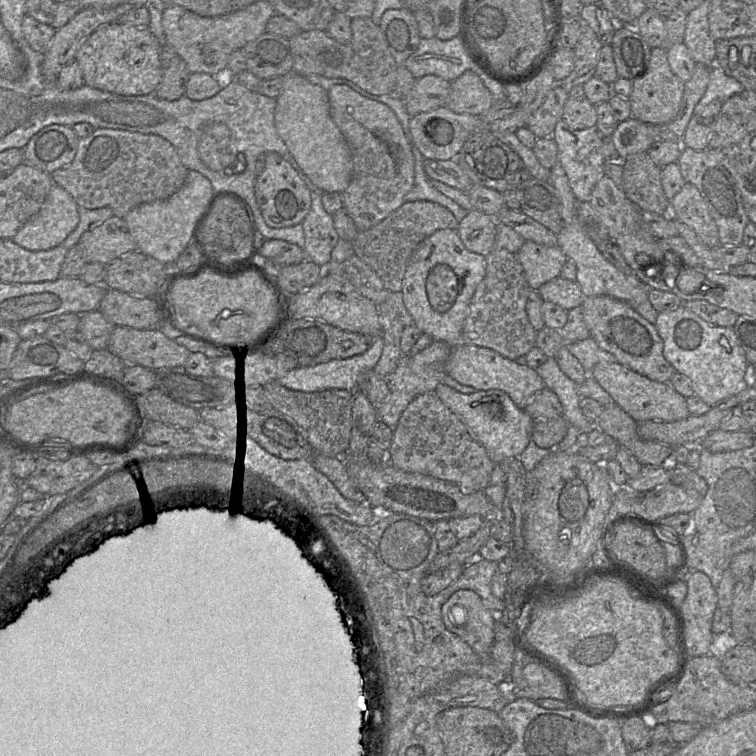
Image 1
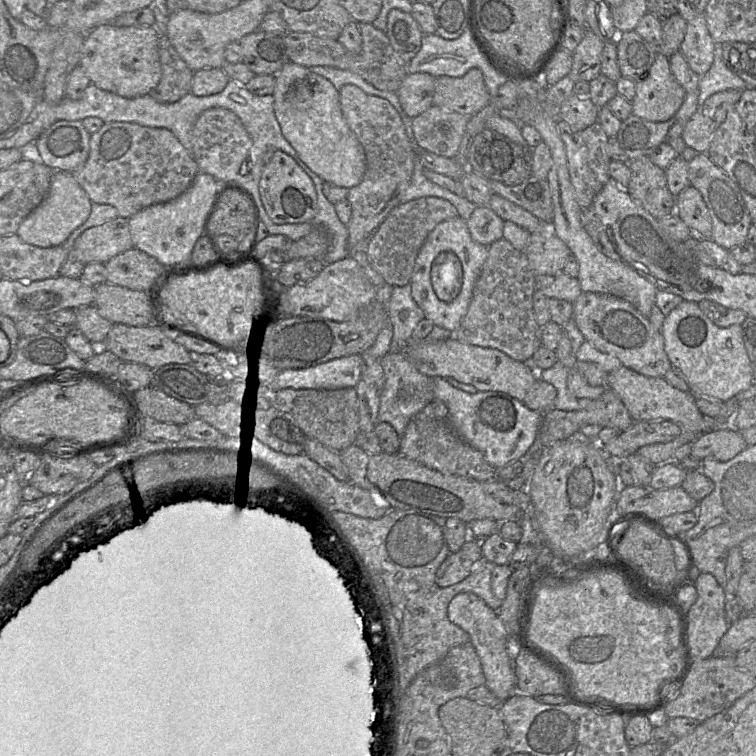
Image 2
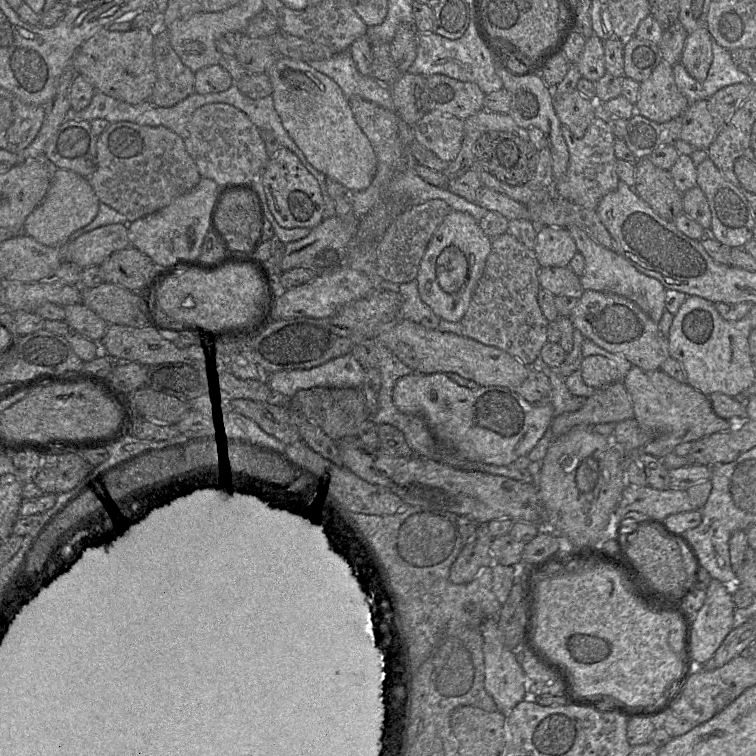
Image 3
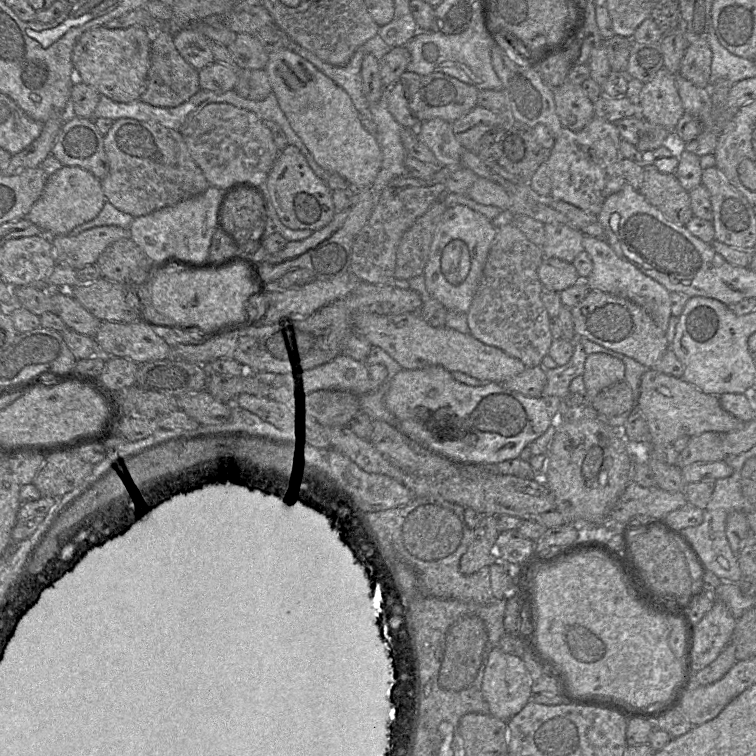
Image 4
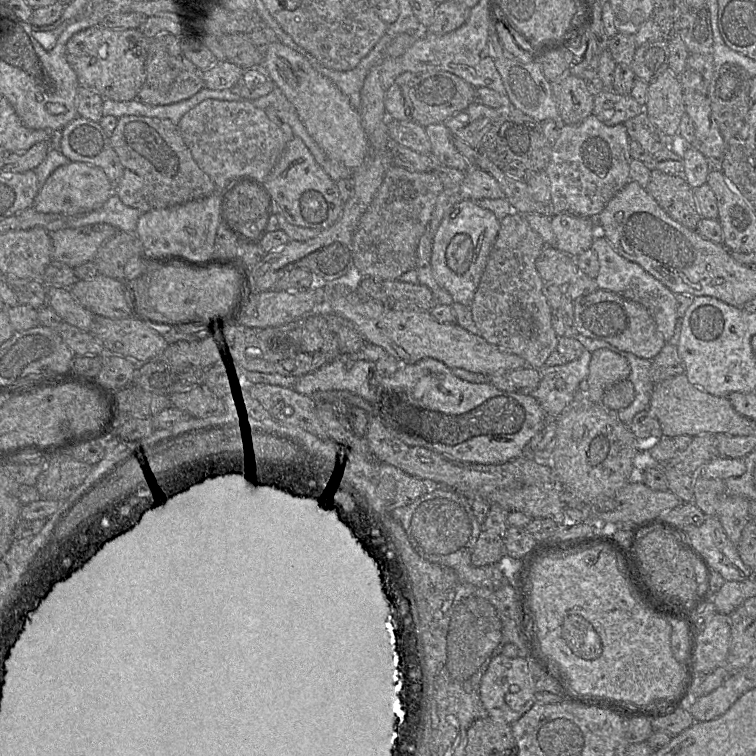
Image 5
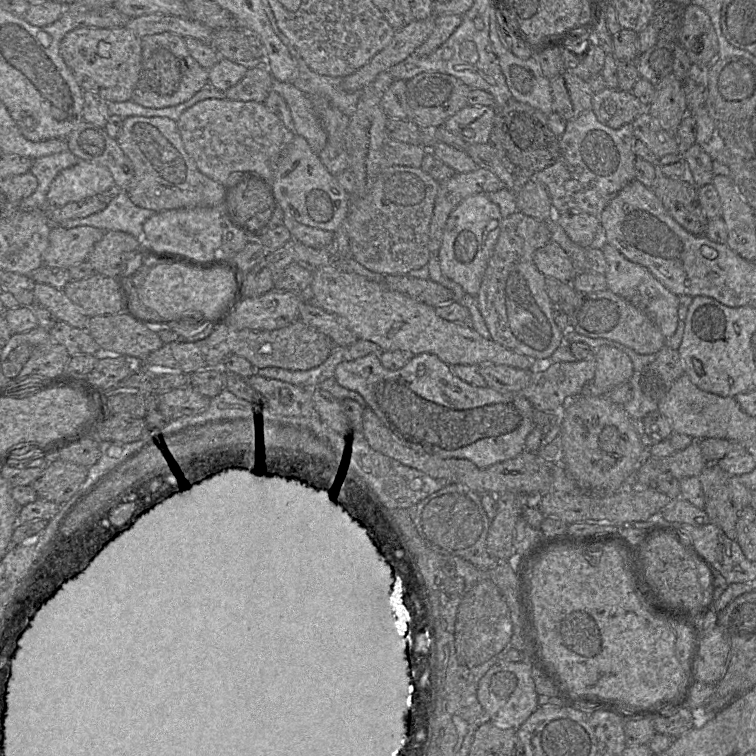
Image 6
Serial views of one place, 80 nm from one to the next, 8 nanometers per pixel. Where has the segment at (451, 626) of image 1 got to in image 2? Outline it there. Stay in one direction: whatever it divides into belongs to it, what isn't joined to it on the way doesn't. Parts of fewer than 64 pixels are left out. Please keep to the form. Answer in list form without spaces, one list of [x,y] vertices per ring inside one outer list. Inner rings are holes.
[[[461,592],[450,601],[447,612],[451,622],[469,634],[469,640],[480,658],[487,687],[500,700],[507,700],[517,691],[517,677],[515,660],[511,659],[508,652],[508,632],[497,611],[476,594]]]

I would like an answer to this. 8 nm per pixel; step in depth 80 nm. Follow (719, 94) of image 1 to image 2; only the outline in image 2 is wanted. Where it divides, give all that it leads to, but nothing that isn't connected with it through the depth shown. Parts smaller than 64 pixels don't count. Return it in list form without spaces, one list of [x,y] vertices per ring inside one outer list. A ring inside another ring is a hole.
[[[716,45],[714,61],[710,69],[700,77],[698,106],[710,96],[729,89],[744,90],[747,88],[743,79],[733,73],[725,64],[722,49]]]

